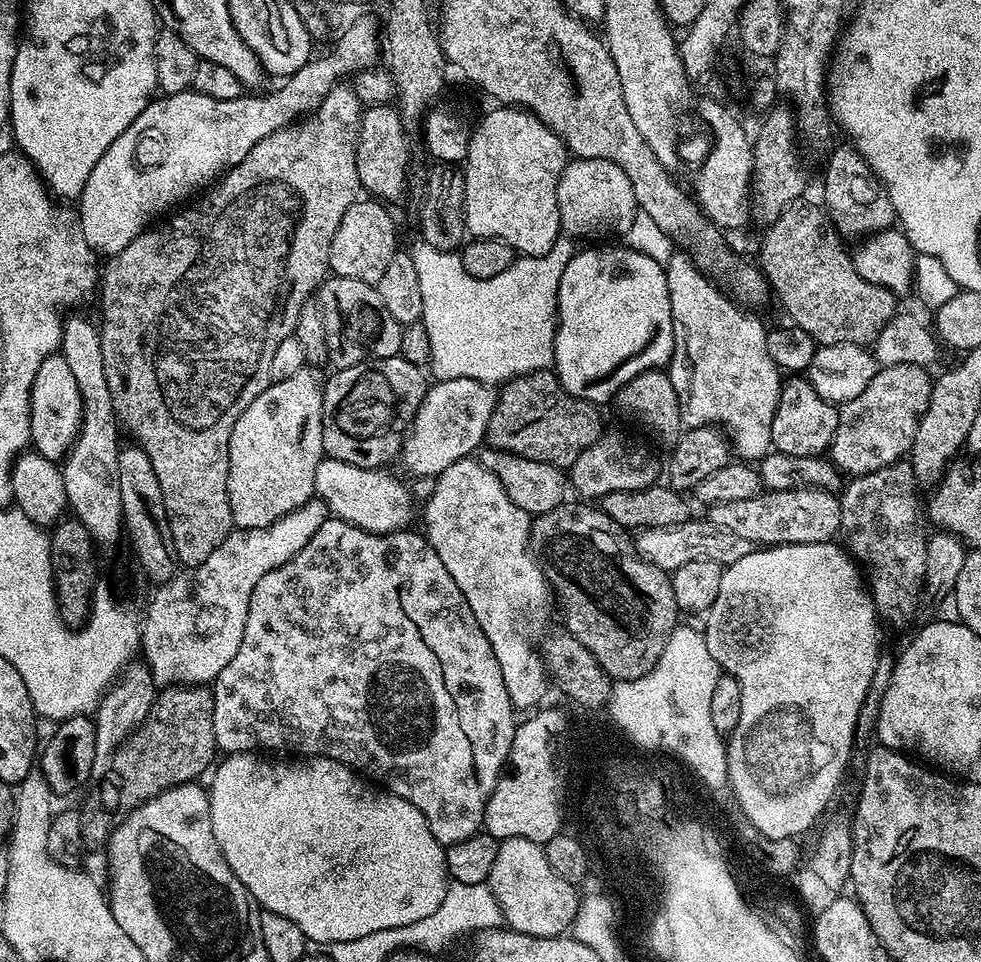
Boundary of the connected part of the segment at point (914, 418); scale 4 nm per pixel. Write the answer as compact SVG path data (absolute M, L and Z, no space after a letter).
M886 365L874 374L870 386L866 386L866 390L858 394L858 398L850 398L850 402L839 405L838 430L827 450L827 455L837 472L850 478L865 476L874 470L899 464L909 455L914 434L918 431L919 420L930 403L934 380L932 376L928 377L928 373L930 372L927 367L918 365Z

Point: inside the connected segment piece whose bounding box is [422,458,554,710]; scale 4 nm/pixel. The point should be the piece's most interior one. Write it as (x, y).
(483, 539)

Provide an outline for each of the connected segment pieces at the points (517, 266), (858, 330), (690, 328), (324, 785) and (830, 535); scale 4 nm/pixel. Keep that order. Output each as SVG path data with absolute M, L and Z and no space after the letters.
M561 238L541 256L520 256L494 278L479 280L466 274L460 266L459 251L439 252L428 244L416 242L410 248L414 270L418 270L418 287L422 290L422 323L430 338L430 372L436 380L468 378L489 386L499 385L517 376L551 369L556 341L556 295L562 282L562 270L574 255L573 241Z
M787 207L776 222L763 229L758 267L767 287L776 291L785 314L792 316L791 323L806 330L817 345L871 345L898 312L897 293L866 282L854 270L849 249L840 245L841 237L830 227L827 215L819 207L800 207Z
M683 250L673 251L666 265L670 310L674 322L674 350L666 371L673 383L681 408L681 418L688 428L719 426L730 441L730 448L741 461L759 462L773 451L774 410L780 401L781 369L766 350L769 329L751 311L745 310L701 272L691 256Z
M233 752L223 757L224 761L215 765L216 773L212 776L212 788L208 792L208 801L210 802L210 818L212 819L212 829L214 830L214 838L218 842L218 846L222 850L222 854L226 858L226 862L230 866L230 870L234 870L234 874L242 882L242 886L248 891L249 897L253 901L256 900L259 906L265 912L273 912L274 914L282 914L282 918L290 918L290 922L294 922L294 926L298 926L298 930L302 930L305 941L321 946L327 946L334 942L350 942L354 938L362 938L366 934L374 934L374 930L390 930L398 926L410 926L410 922L419 922L422 918L427 918L429 914L434 914L434 910L438 910L438 906L442 903L442 898L446 898L446 890L450 883L448 875L448 857L446 855L445 845L438 842L438 838L434 838L434 834L430 830L430 826L426 822L426 818L422 818L422 814L414 806L410 806L410 802L406 802L402 798L392 795L387 790L381 790L379 787L373 786L363 775L357 774L351 768L347 768L342 762L331 760L325 756L309 756L304 759L296 758L293 764L287 764L284 758L272 758L276 760L263 760L263 755L253 754L250 752Z
M799 488L798 490L778 490L777 492L761 491L759 496L746 498L746 502L722 502L721 504L711 505L707 509L706 518L714 522L714 526L722 526L741 538L746 538L754 546L775 546L777 544L826 544L837 539L840 532L840 498L835 492L826 492L821 488Z

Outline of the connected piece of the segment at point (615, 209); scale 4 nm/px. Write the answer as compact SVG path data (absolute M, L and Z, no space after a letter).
M573 159L564 168L556 191L560 229L569 237L625 235L637 214L637 198L622 168L605 159Z

